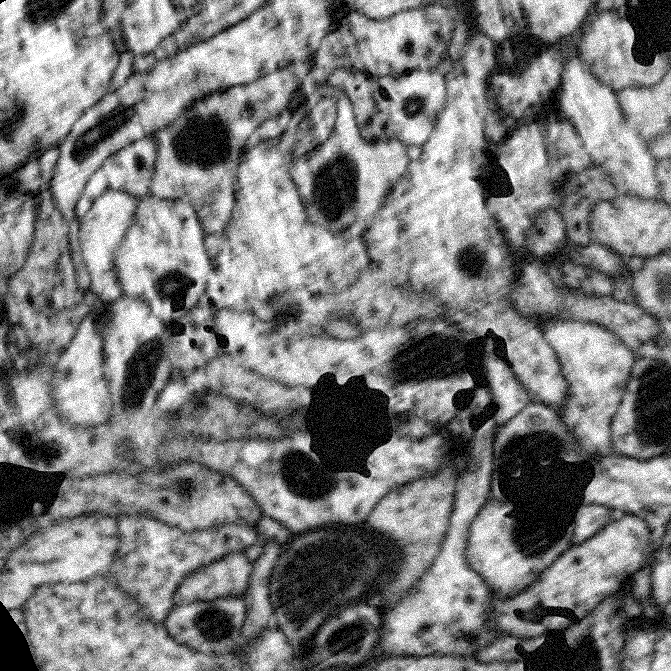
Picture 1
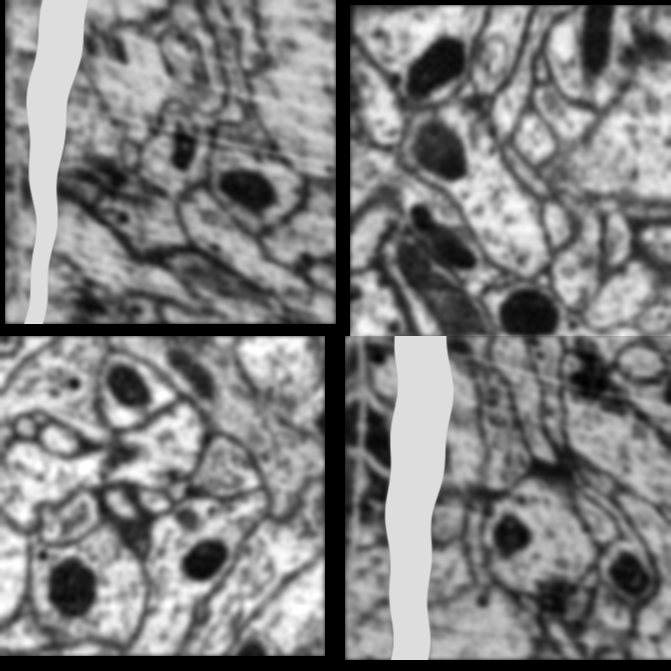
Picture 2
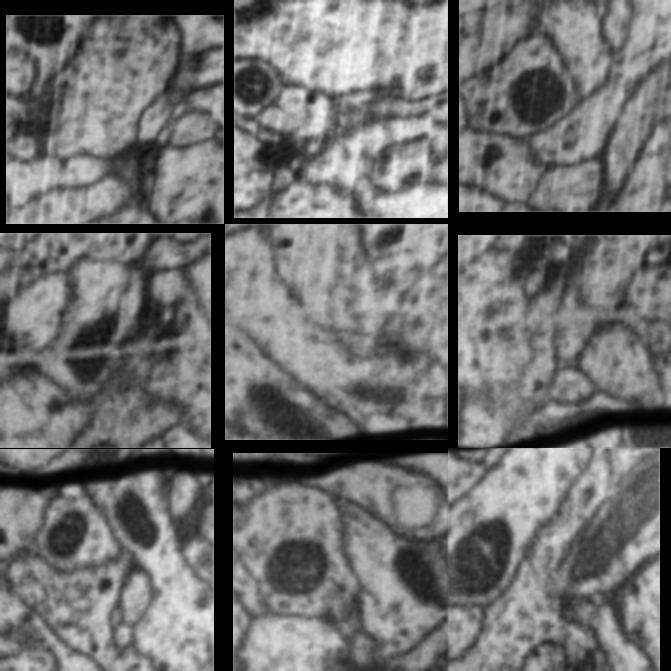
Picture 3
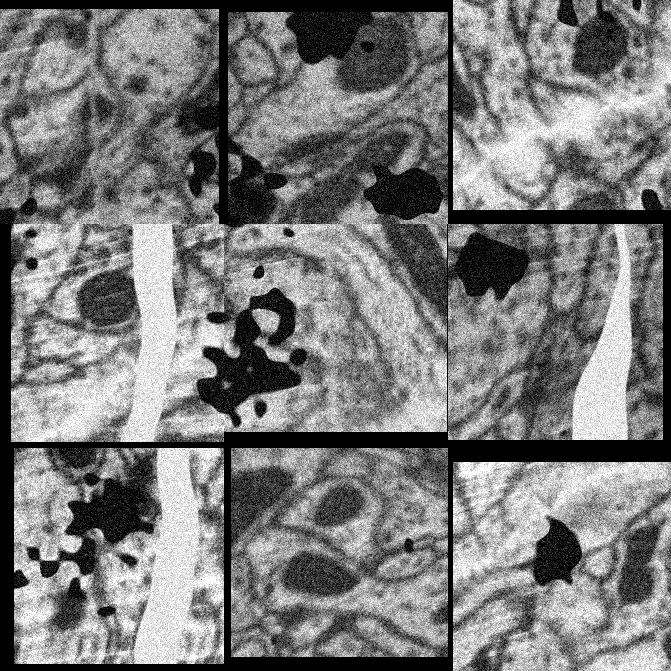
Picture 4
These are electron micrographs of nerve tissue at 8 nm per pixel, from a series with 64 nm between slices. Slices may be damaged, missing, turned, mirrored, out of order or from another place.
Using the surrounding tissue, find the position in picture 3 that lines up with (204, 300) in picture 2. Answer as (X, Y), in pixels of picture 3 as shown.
(652, 139)

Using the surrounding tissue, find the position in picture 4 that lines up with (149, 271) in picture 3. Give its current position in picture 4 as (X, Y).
(28, 185)

